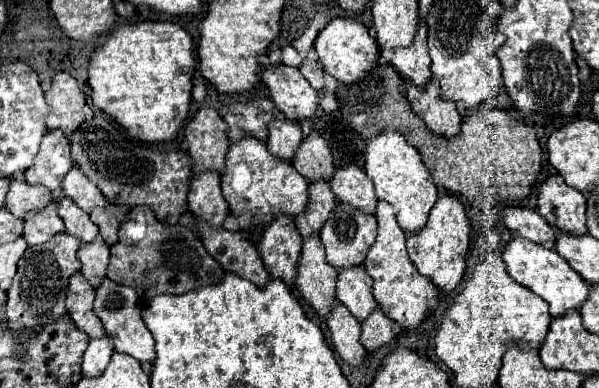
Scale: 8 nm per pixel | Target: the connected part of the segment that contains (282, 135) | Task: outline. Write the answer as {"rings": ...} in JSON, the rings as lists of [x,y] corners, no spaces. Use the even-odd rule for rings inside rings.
{"rings":[[[274,118],[268,124],[270,138],[268,138],[268,150],[272,156],[284,162],[292,162],[294,152],[298,150],[298,144],[302,142],[302,130],[296,122],[290,120],[278,120]]]}

